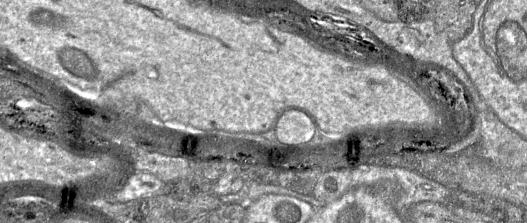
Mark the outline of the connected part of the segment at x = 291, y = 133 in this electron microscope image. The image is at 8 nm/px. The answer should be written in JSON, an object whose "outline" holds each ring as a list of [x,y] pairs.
{"outline":[[[288,108],[279,116],[274,129],[282,144],[304,145],[313,138],[315,123],[305,111]]]}

